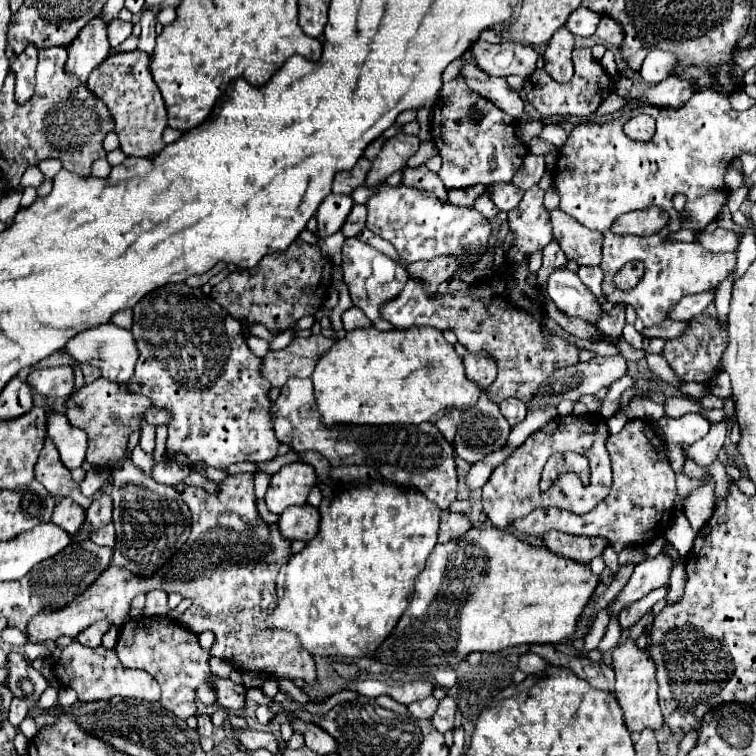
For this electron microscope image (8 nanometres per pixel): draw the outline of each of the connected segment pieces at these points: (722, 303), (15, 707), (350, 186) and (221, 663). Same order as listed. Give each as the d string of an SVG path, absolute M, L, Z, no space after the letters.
M730 274L730 276L716 288L716 300L714 300L714 304L716 304L716 310L718 310L718 322L720 322L722 328L728 326L728 304L730 304L732 284L734 284L734 280L732 280L732 274Z
M14 698L12 700L12 706L10 706L10 714L8 714L8 720L12 726L18 726L24 718L26 718L26 712L28 712L28 706L22 698Z
M362 156L352 170L342 170L342 172L338 172L336 178L334 178L332 192L334 192L334 194L352 194L354 188L358 188L358 186L362 186L362 184L366 182L366 176L368 176L370 166L372 166L370 160Z
M212 656L212 658L210 658L210 670L212 670L212 674L216 674L216 676L220 676L220 678L228 678L234 668L232 668L230 662Z

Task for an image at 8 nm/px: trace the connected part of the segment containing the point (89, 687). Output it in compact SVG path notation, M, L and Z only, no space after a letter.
M72 640L60 654L60 662L54 666L56 678L76 690L80 700L106 700L112 696L124 696L124 698L140 698L140 700L158 700L160 698L160 686L152 676L138 668L126 668L118 660L114 650L100 648L88 648L76 640Z

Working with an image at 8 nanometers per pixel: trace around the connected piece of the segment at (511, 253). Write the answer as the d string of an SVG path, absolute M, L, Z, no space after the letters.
M534 186L532 190L526 190L522 202L514 210L508 212L508 222L510 222L510 230L514 232L514 240L512 240L512 246L508 248L506 266L502 268L500 276L496 276L496 272L494 272L490 278L478 280L478 282L470 284L470 288L466 288L466 290L460 290L460 292L448 290L444 296L438 292L434 296L426 294L426 282L420 278L410 278L408 284L404 286L404 290L392 302L388 302L388 306L384 306L384 314L382 314L382 318L386 322L390 322L394 328L412 328L412 326L434 326L438 330L450 328L450 330L454 330L458 342L468 348L468 352L486 350L488 354L492 354L498 362L498 376L486 388L486 396L492 398L492 402L496 402L496 404L514 396L514 398L520 398L528 406L532 394L536 392L536 386L540 386L540 382L544 382L544 378L548 378L548 374L552 374L552 370L576 364L578 356L582 352L572 342L568 342L562 336L552 334L548 330L544 294L536 282L536 274L530 272L530 268L528 268L530 254L536 250L542 250L552 240L550 214L544 208L542 198L544 198L544 192L538 186Z

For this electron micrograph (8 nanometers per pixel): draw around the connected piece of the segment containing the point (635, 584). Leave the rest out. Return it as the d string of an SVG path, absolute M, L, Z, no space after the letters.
M662 550L654 558L646 558L642 564L638 564L634 568L634 574L628 580L628 584L616 596L614 606L612 606L612 614L620 612L624 606L628 606L628 602L636 602L638 598L652 592L654 588L668 584L668 578L670 578L674 564L676 564L676 560L666 550Z

